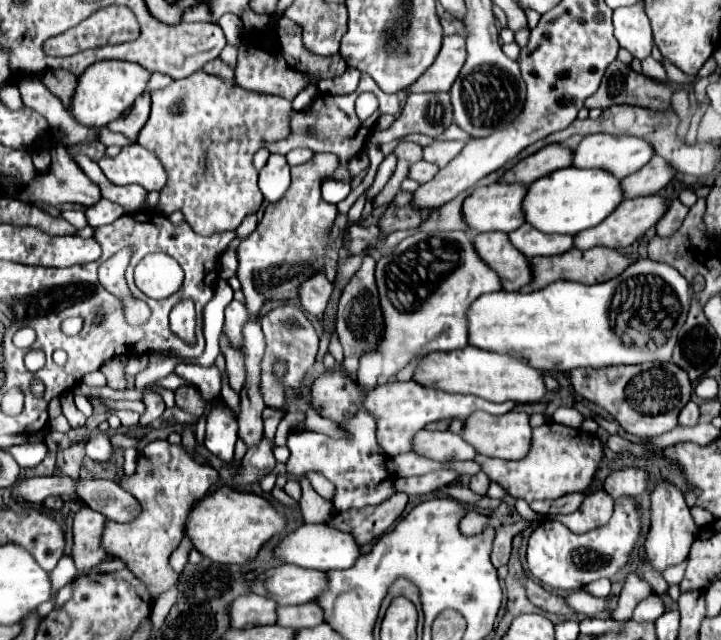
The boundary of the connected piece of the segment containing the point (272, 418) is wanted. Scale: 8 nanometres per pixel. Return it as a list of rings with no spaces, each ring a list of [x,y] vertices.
[[[265,407],[265,411],[263,411],[265,433],[263,433],[263,435],[265,435],[269,441],[273,441],[273,437],[275,437],[275,429],[277,429],[277,425],[279,425],[281,419],[283,419],[283,413],[281,413],[281,411],[271,409],[271,407]]]

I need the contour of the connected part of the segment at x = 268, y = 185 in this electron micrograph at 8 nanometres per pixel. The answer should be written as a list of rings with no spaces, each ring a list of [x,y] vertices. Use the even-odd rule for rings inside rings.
[[[271,155],[267,165],[259,171],[259,189],[263,193],[263,199],[267,203],[281,201],[289,185],[291,185],[291,175],[289,175],[289,165],[285,157]]]

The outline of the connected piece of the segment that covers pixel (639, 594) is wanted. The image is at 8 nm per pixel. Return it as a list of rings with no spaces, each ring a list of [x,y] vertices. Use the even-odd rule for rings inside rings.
[[[631,573],[631,575],[627,577],[627,581],[625,581],[625,587],[623,587],[623,591],[621,591],[617,609],[613,611],[613,617],[615,617],[617,621],[627,621],[627,619],[631,619],[635,605],[637,605],[641,599],[649,597],[649,595],[651,595],[651,589],[649,589],[647,581],[639,579],[635,573]]]

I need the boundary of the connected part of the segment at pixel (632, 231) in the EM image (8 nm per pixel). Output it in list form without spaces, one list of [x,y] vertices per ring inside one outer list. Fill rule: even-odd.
[[[645,195],[645,197],[635,197],[635,199],[625,199],[601,225],[593,229],[585,229],[585,233],[575,235],[575,247],[577,249],[591,249],[597,245],[611,247],[611,249],[623,249],[633,245],[641,235],[645,235],[649,229],[657,225],[657,221],[667,213],[669,209],[669,199],[663,195]]]

